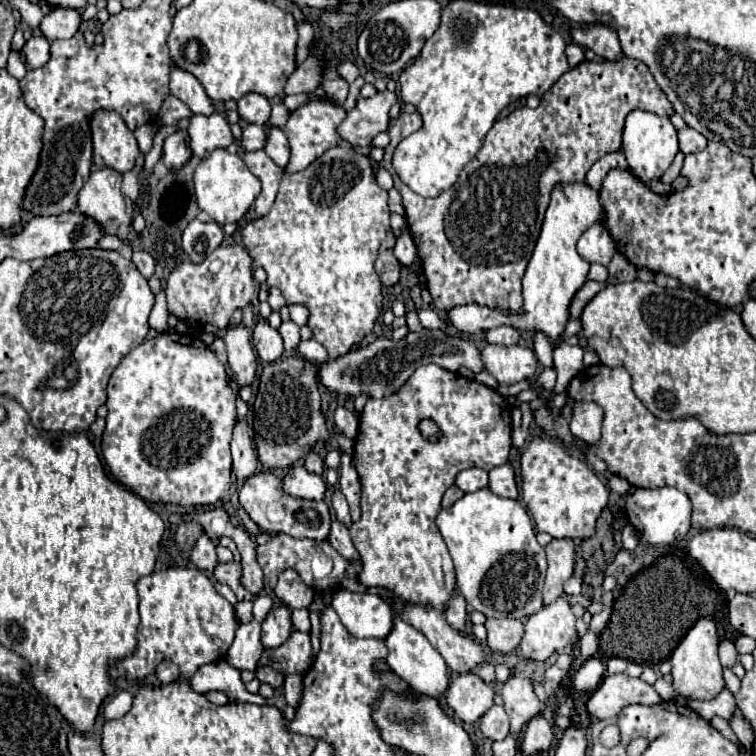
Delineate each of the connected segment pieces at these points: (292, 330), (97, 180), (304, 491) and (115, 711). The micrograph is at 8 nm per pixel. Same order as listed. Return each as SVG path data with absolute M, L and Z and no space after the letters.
M285 321L285 323L281 323L281 327L279 327L279 333L281 333L281 337L283 337L283 343L285 343L285 357L289 357L289 355L293 355L295 353L295 347L299 345L299 331L301 331L301 327L299 325L295 325L293 321Z
M107 169L93 171L87 183L79 191L79 209L101 221L105 229L109 229L111 235L117 233L121 225L131 223L131 201L129 201L129 213L123 193L111 183Z
M295 463L287 471L287 475L283 477L283 489L285 489L285 493L289 493L293 497L321 501L327 485L325 485L325 479L321 475L307 471L301 463Z
M119 691L119 693L111 695L105 703L105 709L103 709L105 721L123 717L131 709L131 701L133 701L133 695L129 691Z

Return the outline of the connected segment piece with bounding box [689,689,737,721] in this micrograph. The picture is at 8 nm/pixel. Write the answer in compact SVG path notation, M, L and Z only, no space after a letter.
M723 689L715 699L711 701L691 701L689 707L697 713L701 713L701 717L705 717L707 721L713 717L713 715L719 715L723 719L729 719L735 711L735 697L729 689Z

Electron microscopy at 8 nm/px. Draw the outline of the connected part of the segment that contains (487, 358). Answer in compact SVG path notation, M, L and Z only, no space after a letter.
M487 345L481 351L481 359L485 361L487 371L499 381L499 383L517 383L523 379L533 377L537 355L529 347L521 345Z

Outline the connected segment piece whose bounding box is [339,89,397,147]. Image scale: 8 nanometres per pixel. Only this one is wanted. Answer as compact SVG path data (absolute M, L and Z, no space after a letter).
M379 91L377 95L357 99L353 111L347 113L347 119L341 123L341 137L351 145L367 147L373 137L389 127L389 109L397 103L397 95L393 91Z

